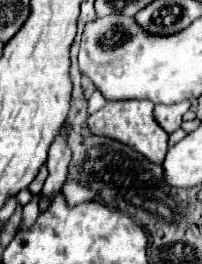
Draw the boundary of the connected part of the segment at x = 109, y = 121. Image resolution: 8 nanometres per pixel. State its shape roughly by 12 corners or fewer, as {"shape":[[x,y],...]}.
{"shape":[[106,102],[88,118],[94,134],[162,164],[168,134],[152,102]]}

